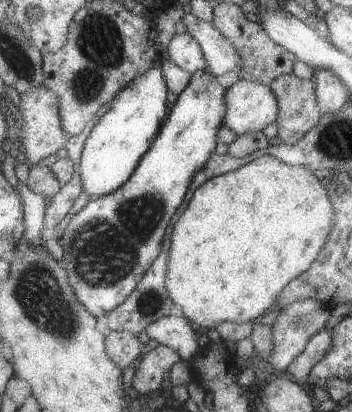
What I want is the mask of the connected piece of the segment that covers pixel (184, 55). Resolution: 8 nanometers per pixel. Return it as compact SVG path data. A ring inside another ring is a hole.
M189 31L177 34L171 40L169 53L171 61L192 74L199 70L208 70L204 49Z

